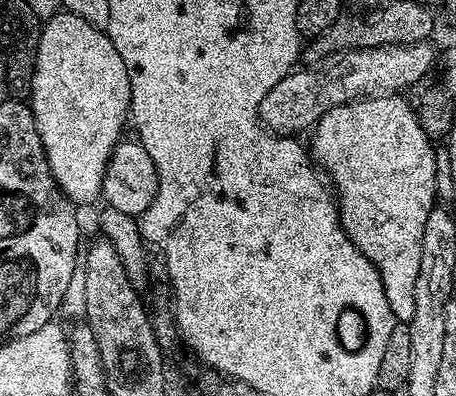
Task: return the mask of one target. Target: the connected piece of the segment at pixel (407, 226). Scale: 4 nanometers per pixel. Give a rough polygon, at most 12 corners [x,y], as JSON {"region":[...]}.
{"region":[[397,93],[308,149],[399,323],[416,312],[435,147]]}

